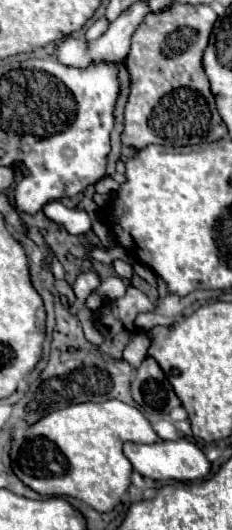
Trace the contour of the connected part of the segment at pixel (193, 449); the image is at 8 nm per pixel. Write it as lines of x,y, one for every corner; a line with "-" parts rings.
185,438
175,440
175,442
155,442
155,444
133,444
133,442
125,442
123,444
123,454
129,458
129,462
133,464
133,468
141,474
147,476
151,480
179,480
179,482
189,482
189,480
201,480
209,474
211,464
205,458
205,454
191,442
187,442

